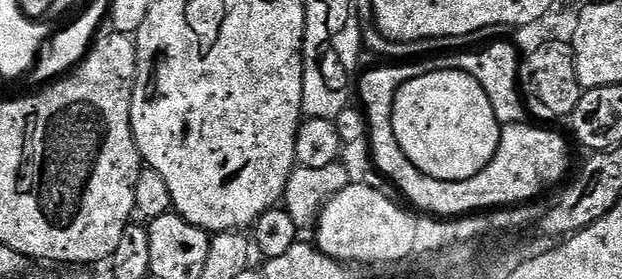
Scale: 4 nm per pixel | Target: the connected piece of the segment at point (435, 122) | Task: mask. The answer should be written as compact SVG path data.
M433 70L410 79L395 94L393 133L405 157L429 177L460 183L481 173L497 153L500 130L485 89L464 71Z

